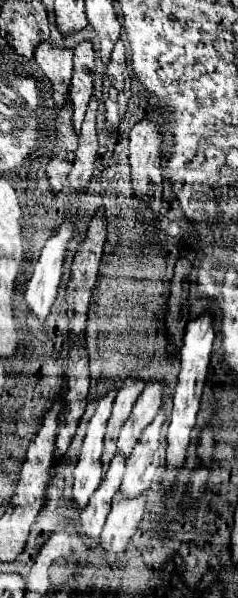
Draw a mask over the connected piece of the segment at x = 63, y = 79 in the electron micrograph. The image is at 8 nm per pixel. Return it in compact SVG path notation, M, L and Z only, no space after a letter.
M42 41L34 49L34 59L40 69L46 73L54 87L56 107L62 107L66 93L70 89L72 77L72 49L64 49L54 45L52 41Z

